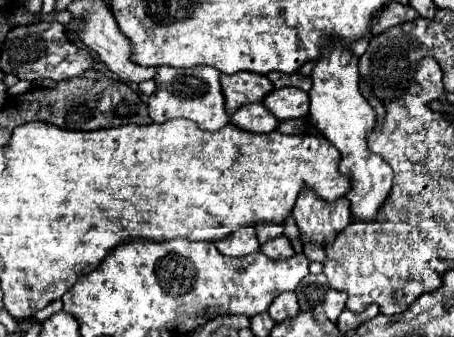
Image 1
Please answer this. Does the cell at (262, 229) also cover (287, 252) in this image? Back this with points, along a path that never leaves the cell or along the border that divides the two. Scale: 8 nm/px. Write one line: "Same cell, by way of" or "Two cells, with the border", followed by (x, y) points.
Two cells, with the border (260, 244), (264, 244), (265, 242), (267, 242), (267, 240), (272, 240), (273, 238), (278, 238), (279, 236), (284, 235)

